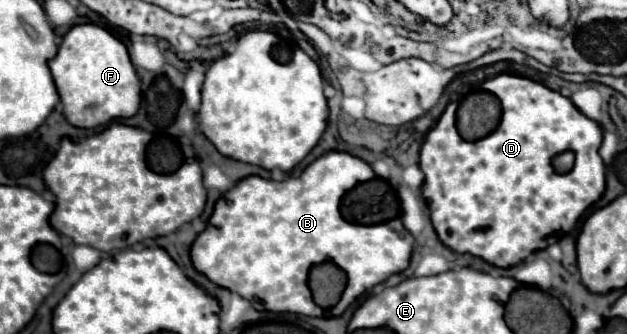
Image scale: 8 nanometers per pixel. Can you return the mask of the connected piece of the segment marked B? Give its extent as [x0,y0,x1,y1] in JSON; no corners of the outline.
[191,151,413,317]

